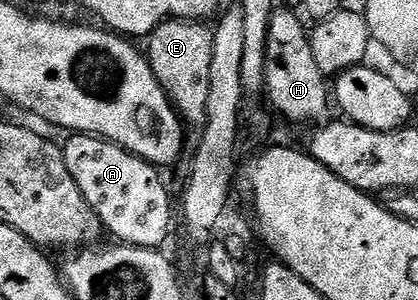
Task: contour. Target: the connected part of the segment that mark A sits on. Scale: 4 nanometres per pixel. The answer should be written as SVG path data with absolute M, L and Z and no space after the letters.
M75 133L67 136L67 141L64 141L64 148L62 154L64 155L64 163L68 163L68 172L72 174L72 179L76 179L76 187L80 187L80 191L84 195L84 199L88 199L88 203L92 207L92 211L96 211L96 215L102 221L103 230L107 234L110 233L114 236L115 242L123 245L135 245L136 247L144 247L145 249L161 250L162 244L170 237L170 220L175 220L176 209L170 206L170 193L166 190L166 181L161 177L159 170L155 166L151 165L149 161L146 161L142 157L138 157L135 153L129 153L124 147L120 147L116 143L106 141L102 137L96 137L88 133Z

